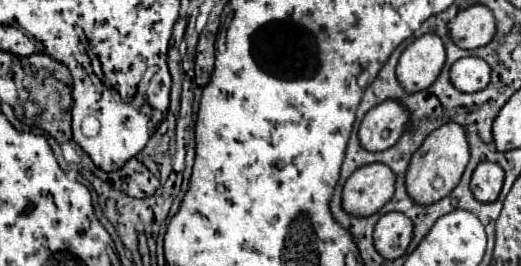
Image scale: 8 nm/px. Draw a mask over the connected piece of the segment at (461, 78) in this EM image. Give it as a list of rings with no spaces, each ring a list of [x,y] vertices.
[[[467,56],[451,66],[451,82],[461,92],[485,90],[491,82],[491,68],[483,58]]]

